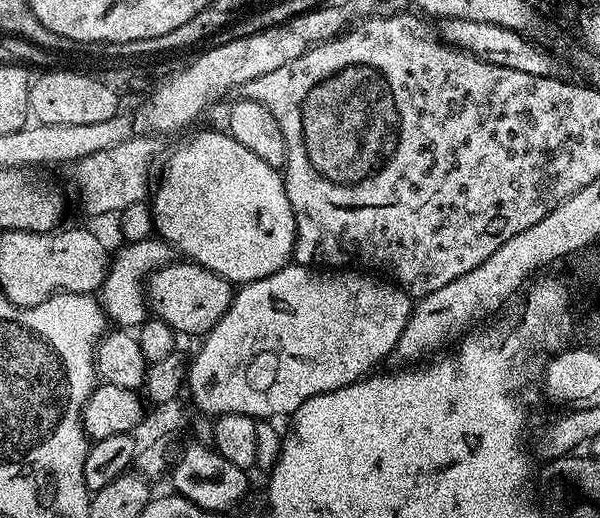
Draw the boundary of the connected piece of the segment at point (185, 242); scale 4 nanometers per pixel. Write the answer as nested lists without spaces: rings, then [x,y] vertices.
[[[201,130],[194,138],[189,138],[173,155],[164,159],[165,167],[161,170],[161,183],[156,183],[155,189],[151,194],[151,211],[152,225],[155,227],[156,233],[168,242],[174,251],[181,250],[186,259],[190,262],[197,262],[203,268],[207,268],[211,272],[215,272],[219,276],[223,276],[229,282],[234,284],[244,284],[246,282],[254,282],[263,276],[271,276],[275,272],[279,272],[284,266],[290,265],[293,257],[293,245],[297,239],[297,229],[295,228],[295,216],[291,212],[291,200],[287,200],[287,192],[285,191],[285,180],[282,171],[276,166],[259,160],[259,156],[255,156],[255,152],[250,152],[248,148],[243,148],[243,144],[239,144],[239,140],[232,138],[228,132],[221,134],[217,130]]]

